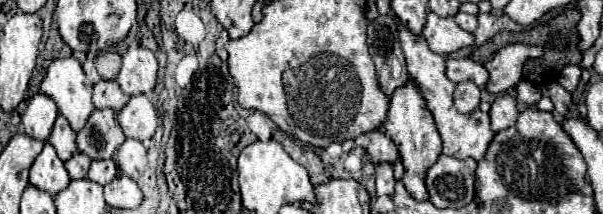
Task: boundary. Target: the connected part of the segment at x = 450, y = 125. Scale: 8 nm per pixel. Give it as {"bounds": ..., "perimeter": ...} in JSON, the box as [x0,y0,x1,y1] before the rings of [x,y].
{"bounds":[397,23,493,161],"perimeter":[[[397,23],[397,25],[399,25],[399,39],[401,39],[401,47],[403,47],[405,59],[407,59],[409,75],[411,75],[411,79],[415,79],[415,83],[421,89],[423,97],[427,99],[429,111],[435,117],[439,135],[443,139],[443,155],[451,155],[451,157],[457,157],[457,159],[473,157],[475,161],[481,161],[485,151],[487,151],[487,147],[489,147],[489,141],[493,139],[493,131],[489,127],[489,115],[481,113],[479,109],[475,109],[471,115],[459,113],[455,109],[455,105],[453,105],[455,83],[445,77],[445,59],[441,55],[433,53],[427,47],[423,37],[415,37],[401,23]]]}

